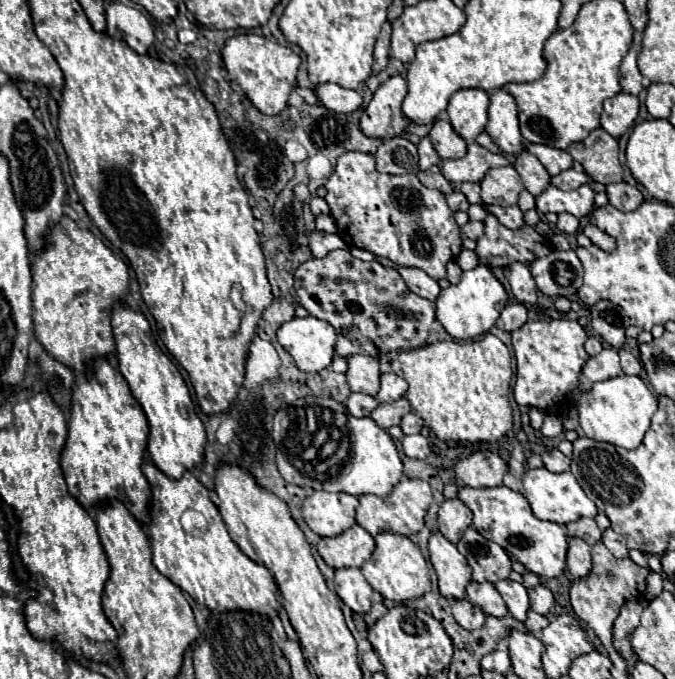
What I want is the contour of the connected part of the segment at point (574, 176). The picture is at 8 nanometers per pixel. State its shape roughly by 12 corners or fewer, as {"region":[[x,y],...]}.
{"region":[[574,168],[552,176],[560,190],[574,190],[586,184],[588,176]]}

